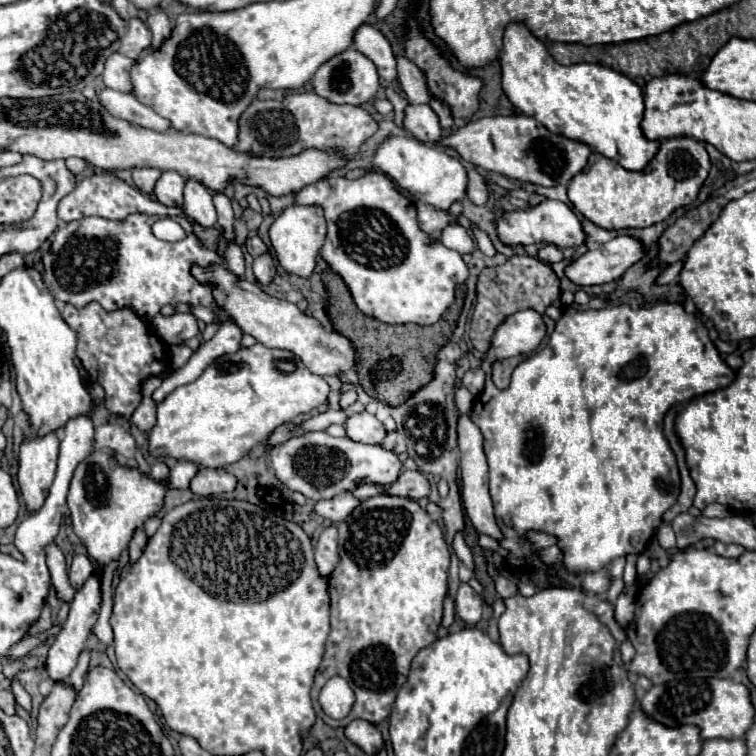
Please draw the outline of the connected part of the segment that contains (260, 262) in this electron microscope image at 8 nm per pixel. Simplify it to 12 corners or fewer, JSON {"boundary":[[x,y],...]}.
{"boundary":[[272,254],[254,260],[256,282],[268,286],[274,280],[276,264]]}

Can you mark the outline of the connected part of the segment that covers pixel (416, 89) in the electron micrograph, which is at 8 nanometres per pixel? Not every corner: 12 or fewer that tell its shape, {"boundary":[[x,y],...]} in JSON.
{"boundary":[[398,58],[398,82],[408,104],[430,102],[424,74]]}

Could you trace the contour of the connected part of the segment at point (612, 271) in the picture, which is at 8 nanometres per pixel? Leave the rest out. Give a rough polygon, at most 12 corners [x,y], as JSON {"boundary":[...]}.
{"boundary":[[616,236],[566,268],[578,286],[618,280],[646,250]]}

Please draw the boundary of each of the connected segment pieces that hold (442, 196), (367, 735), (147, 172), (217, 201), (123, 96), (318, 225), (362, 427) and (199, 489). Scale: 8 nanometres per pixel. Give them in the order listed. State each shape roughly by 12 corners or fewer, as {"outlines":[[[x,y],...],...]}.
{"outlines":[[[388,136],[374,166],[414,200],[448,210],[466,192],[458,158]],[[352,720],[346,736],[366,754],[384,744],[380,730],[366,720]],[[132,168],[136,188],[144,194],[154,190],[158,168]],[[214,192],[218,226],[226,240],[234,240],[234,212],[224,192]],[[104,88],[98,98],[112,116],[168,132],[170,122],[134,94]],[[288,206],[270,226],[282,268],[308,278],[326,240],[322,208]],[[366,410],[350,414],[346,436],[362,444],[380,444],[382,422]],[[200,468],[190,482],[196,496],[212,498],[236,488],[222,468]]]}

